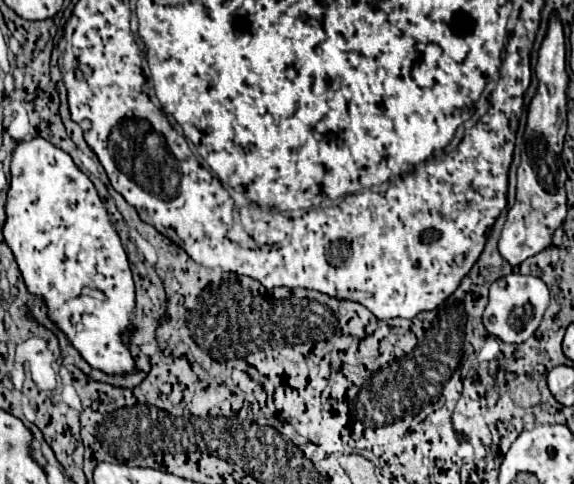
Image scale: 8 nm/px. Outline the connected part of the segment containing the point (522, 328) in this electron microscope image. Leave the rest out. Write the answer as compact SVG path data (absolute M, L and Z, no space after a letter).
M507 274L489 286L489 304L483 312L483 324L487 332L499 336L503 342L525 342L539 326L549 306L549 290L537 276Z

